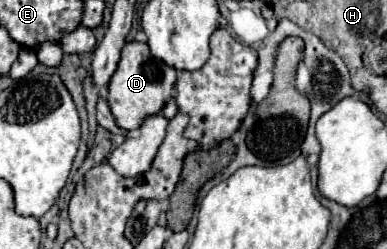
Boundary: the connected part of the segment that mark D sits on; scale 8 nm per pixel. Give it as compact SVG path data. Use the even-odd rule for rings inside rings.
M129 42L121 50L121 60L117 70L111 76L107 104L115 118L115 124L123 130L135 130L143 124L143 120L151 114L161 112L165 102L173 96L173 86L177 80L175 68L167 66L163 60L151 56L149 46L145 42Z

